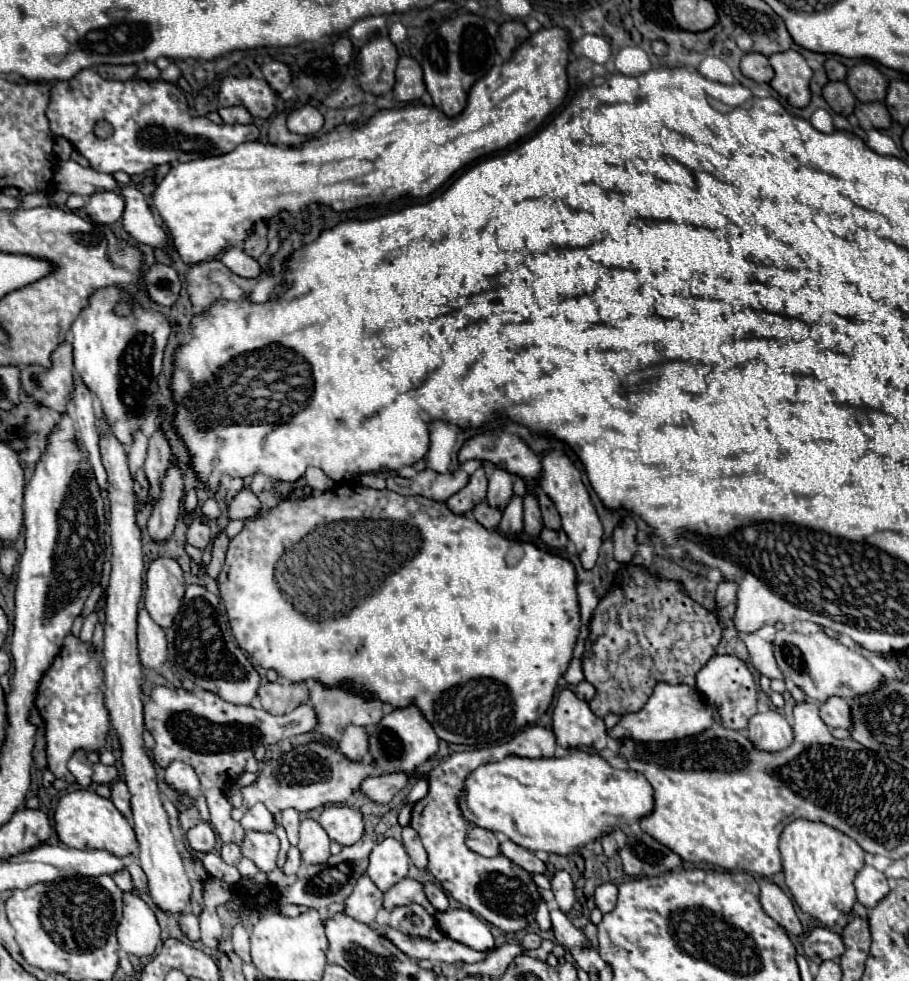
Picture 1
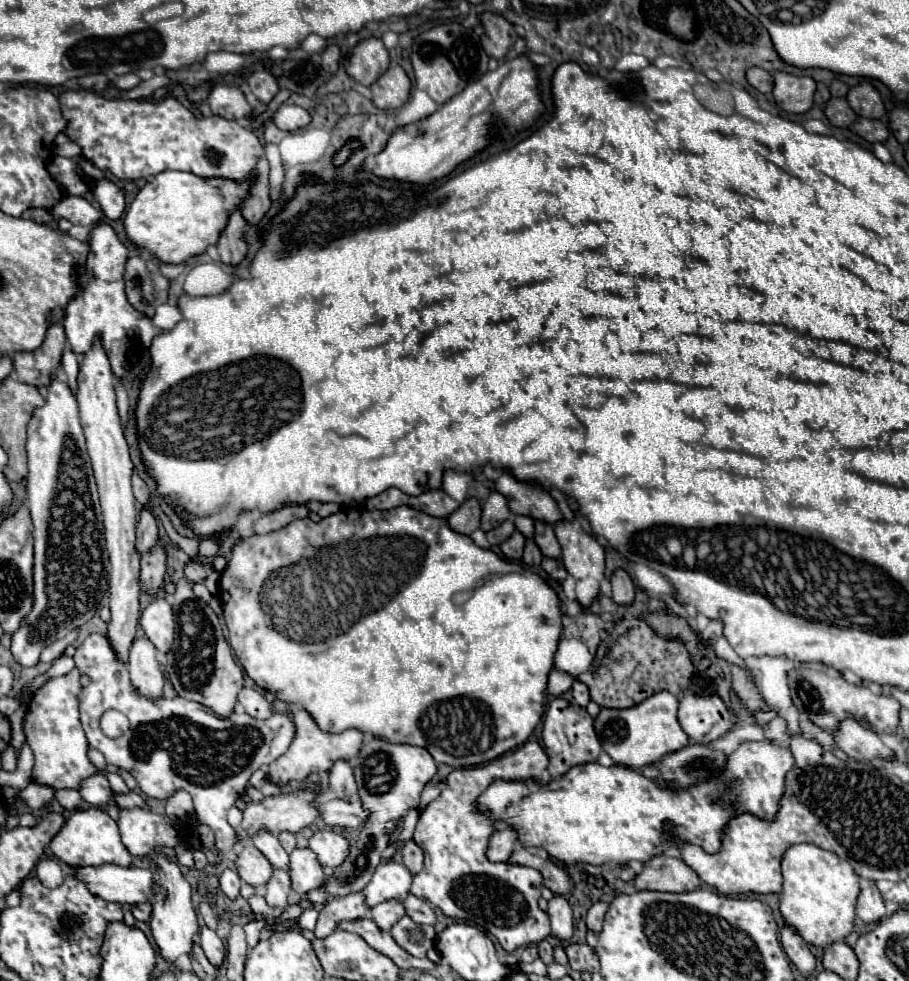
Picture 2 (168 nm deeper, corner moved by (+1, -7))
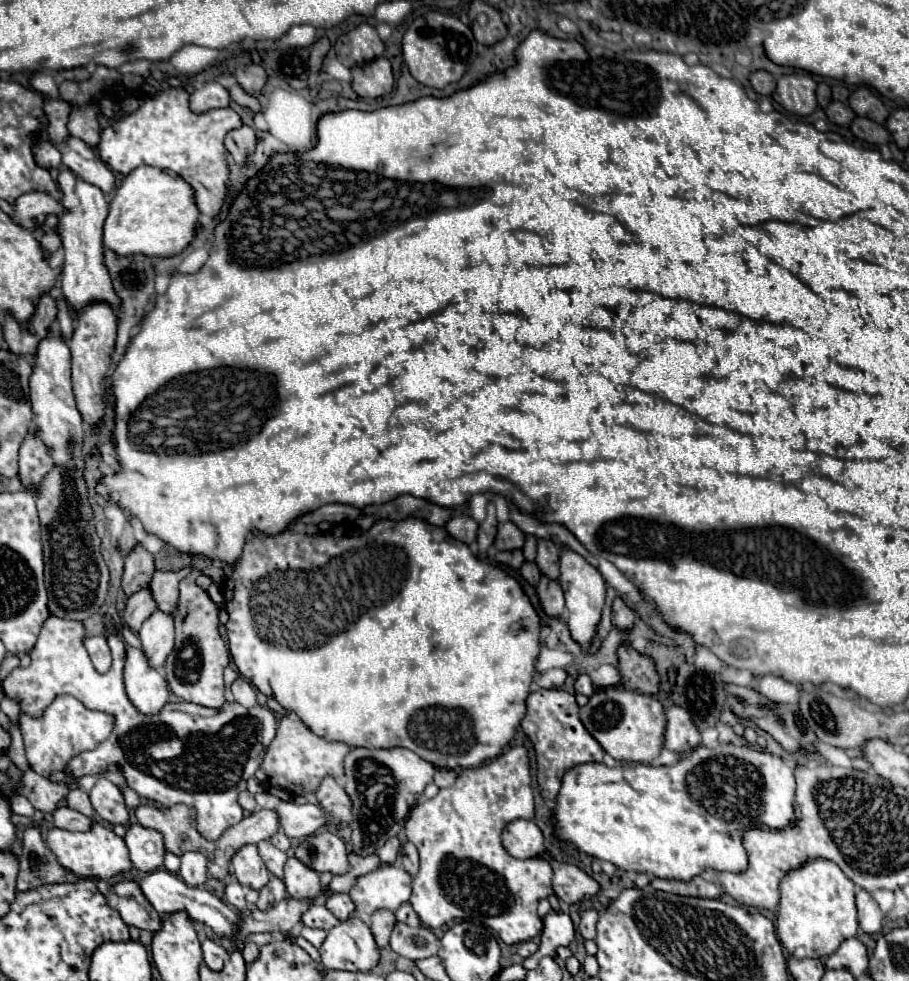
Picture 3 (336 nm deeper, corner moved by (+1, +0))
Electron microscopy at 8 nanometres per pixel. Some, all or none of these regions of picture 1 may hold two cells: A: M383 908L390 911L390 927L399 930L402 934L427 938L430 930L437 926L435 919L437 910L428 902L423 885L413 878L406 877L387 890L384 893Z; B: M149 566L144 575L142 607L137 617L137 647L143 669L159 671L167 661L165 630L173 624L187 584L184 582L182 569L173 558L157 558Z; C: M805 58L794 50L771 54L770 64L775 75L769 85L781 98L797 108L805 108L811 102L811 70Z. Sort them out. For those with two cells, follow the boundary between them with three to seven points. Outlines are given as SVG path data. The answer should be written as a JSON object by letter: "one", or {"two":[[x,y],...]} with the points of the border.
{"A":{"two":[[390,911],[399,905],[415,902],[434,915]]},"B":{"two":[[142,605],[147,613],[164,630]]},"C":"one"}

